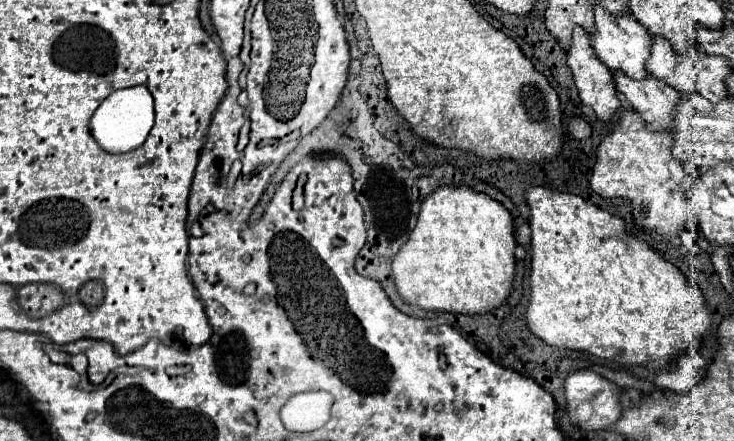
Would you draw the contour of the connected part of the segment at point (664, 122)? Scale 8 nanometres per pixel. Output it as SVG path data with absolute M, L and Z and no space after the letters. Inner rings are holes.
M615 73L615 83L633 109L651 125L651 131L673 131L673 109L679 101L679 93L675 89L651 75L643 81L635 81L623 73Z

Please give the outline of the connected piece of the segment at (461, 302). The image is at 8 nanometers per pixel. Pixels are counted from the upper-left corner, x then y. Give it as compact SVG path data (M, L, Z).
M439 187L421 203L417 225L393 259L393 277L399 295L425 311L485 315L501 307L511 295L515 277L515 231L511 213L495 199L467 187Z

